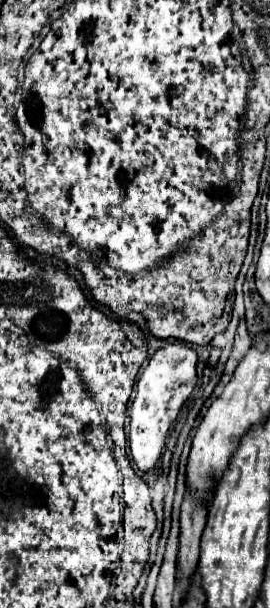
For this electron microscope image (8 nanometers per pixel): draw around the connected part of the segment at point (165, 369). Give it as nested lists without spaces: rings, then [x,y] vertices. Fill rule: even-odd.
[[[181,341],[169,343],[161,349],[157,349],[155,355],[151,357],[149,365],[139,375],[137,395],[131,405],[133,413],[129,413],[129,419],[131,419],[129,447],[131,447],[131,455],[135,459],[135,465],[143,473],[147,473],[149,469],[153,469],[159,463],[163,449],[165,449],[165,439],[167,439],[169,427],[177,419],[183,403],[189,399],[195,385],[197,385],[197,353]]]

